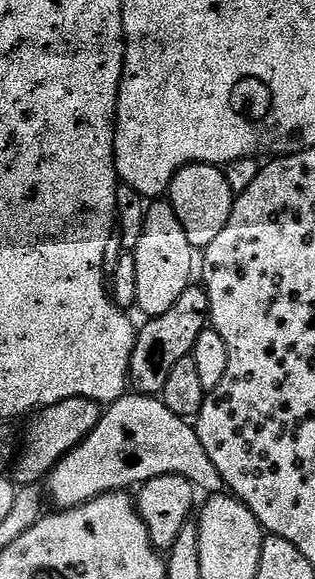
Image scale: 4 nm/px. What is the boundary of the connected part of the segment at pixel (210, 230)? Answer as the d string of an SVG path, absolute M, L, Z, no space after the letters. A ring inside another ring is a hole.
M217 164L184 166L176 178L172 178L168 193L168 203L176 210L176 218L180 218L180 226L184 226L184 235L196 250L204 250L216 242L220 230L228 226L228 218L232 218L235 199L225 171Z

